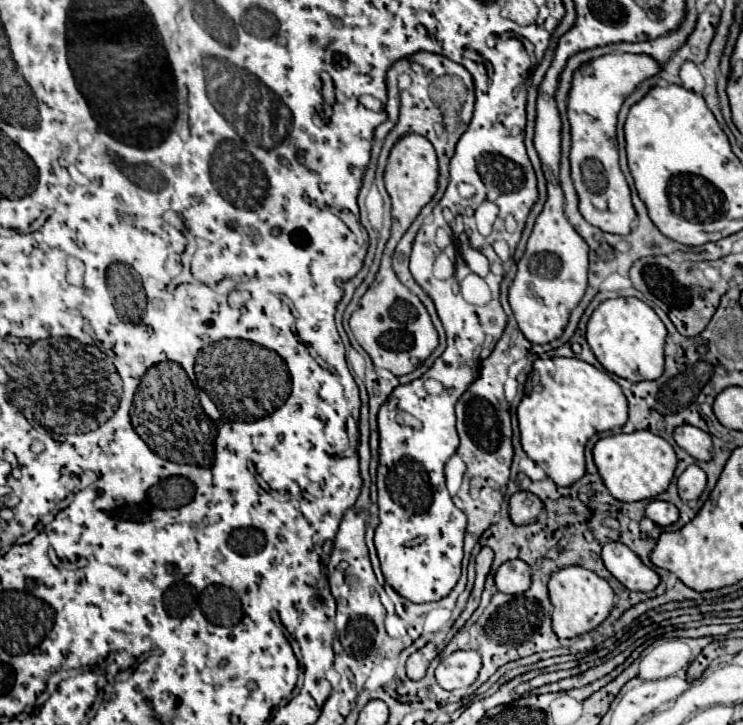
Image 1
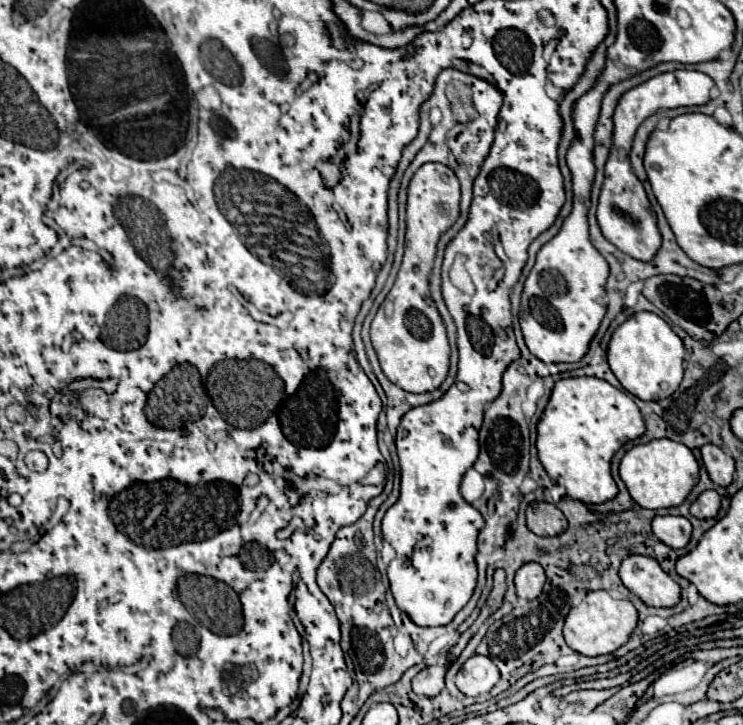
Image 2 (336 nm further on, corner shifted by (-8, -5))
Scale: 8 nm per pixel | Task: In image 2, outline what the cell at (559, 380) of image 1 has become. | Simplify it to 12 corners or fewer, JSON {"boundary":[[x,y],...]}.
{"boundary":[[562,378],[538,460],[584,504],[618,494],[614,452],[644,434],[632,396]]}

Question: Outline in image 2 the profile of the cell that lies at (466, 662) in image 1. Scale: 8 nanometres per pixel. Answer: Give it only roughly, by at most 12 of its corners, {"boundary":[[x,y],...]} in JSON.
{"boundary":[[472,656],[456,674],[466,696],[492,690],[500,672],[488,656]]}

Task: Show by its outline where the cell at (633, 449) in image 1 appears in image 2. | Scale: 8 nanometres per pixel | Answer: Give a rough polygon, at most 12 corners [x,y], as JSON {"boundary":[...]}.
{"boundary":[[684,444],[624,454],[620,478],[642,508],[680,506],[698,482]]}

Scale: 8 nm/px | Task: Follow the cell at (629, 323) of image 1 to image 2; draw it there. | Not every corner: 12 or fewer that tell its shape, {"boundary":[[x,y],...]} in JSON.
{"boundary":[[636,312],[608,344],[624,390],[664,400],[682,382],[684,344]]}

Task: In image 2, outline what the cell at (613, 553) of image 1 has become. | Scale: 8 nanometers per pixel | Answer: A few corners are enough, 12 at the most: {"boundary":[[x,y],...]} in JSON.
{"boundary":[[650,556],[622,560],[620,578],[648,606],[674,606],[680,586]]}

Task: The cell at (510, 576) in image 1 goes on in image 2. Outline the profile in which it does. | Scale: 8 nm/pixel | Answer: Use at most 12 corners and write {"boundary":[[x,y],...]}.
{"boundary":[[538,562],[524,564],[514,578],[518,598],[538,598],[546,576]]}

